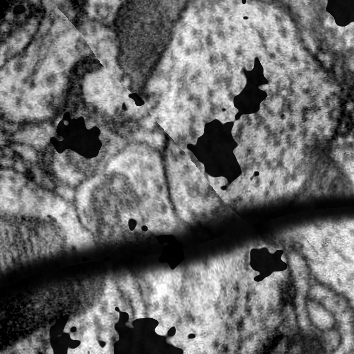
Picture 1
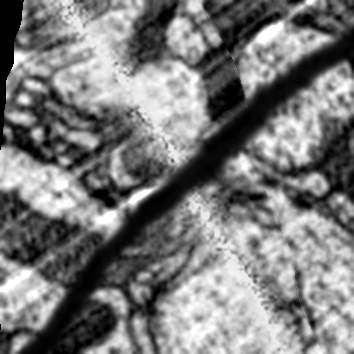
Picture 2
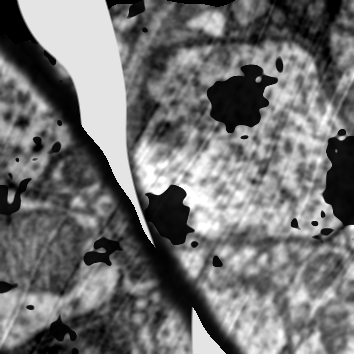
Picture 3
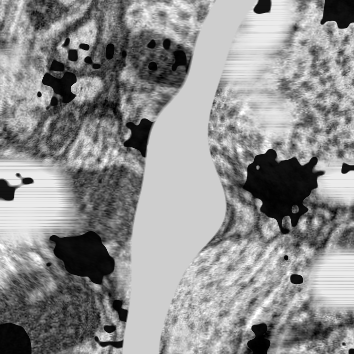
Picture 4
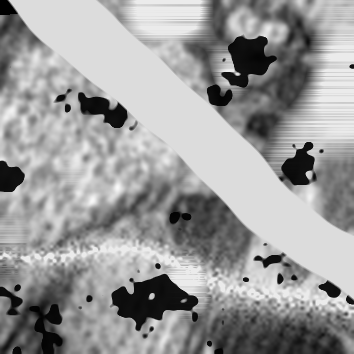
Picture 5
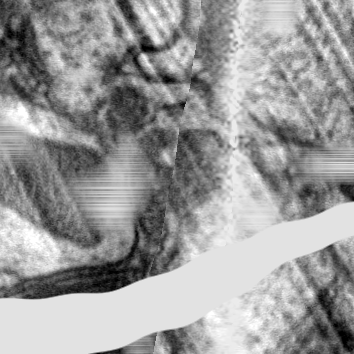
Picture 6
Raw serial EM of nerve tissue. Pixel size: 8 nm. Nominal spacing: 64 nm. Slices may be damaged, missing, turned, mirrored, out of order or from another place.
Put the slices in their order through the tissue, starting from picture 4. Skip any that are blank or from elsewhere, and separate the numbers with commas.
4, 3, 6, 5, 1, 2

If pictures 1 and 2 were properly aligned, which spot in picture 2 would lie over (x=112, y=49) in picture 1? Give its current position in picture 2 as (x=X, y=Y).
(x=199, y=92)

